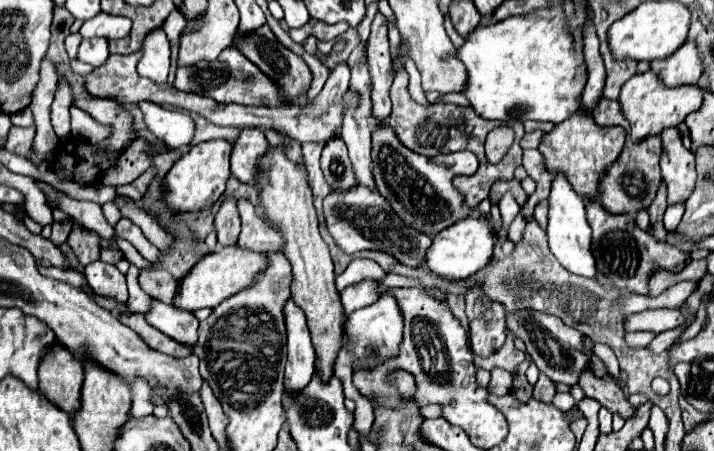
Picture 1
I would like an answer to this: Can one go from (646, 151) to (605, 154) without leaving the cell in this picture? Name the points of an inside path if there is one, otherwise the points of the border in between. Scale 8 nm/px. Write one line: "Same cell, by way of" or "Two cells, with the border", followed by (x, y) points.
Two cells, with the border (597, 196), (603, 174), (610, 168), (611, 164), (615, 163), (615, 160), (618, 160), (628, 135)

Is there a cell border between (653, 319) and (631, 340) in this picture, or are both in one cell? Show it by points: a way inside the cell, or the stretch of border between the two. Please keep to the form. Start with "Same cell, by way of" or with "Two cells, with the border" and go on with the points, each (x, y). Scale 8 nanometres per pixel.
Two cells, with the border (625, 332), (628, 333), (638, 331), (649, 331), (657, 335)

